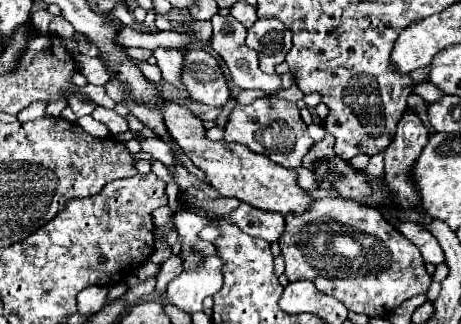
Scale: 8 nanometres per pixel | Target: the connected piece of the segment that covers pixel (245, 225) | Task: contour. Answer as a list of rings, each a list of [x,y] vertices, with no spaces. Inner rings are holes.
[[[240,204],[234,214],[228,214],[228,220],[236,224],[248,236],[262,238],[266,242],[276,242],[284,232],[284,218],[278,212],[264,212],[248,204]]]

